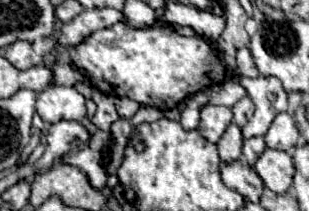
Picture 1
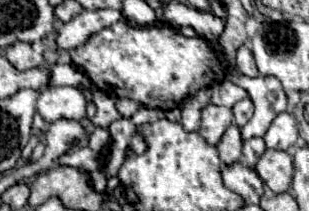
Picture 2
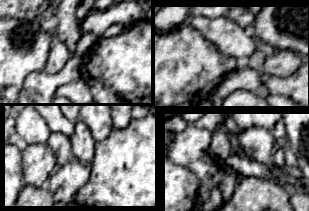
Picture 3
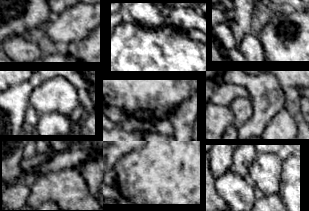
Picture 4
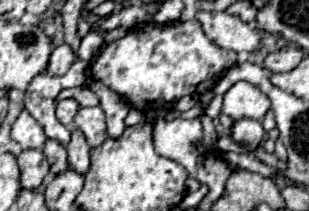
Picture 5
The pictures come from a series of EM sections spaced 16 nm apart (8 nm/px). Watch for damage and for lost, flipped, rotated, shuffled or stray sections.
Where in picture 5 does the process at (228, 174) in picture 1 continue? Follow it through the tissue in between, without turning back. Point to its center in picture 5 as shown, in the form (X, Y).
(59, 194)

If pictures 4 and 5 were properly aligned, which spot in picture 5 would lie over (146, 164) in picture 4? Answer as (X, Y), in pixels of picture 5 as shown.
(156, 171)

